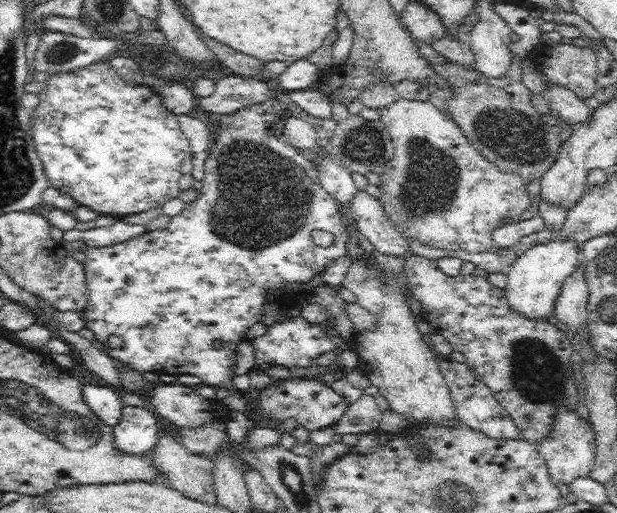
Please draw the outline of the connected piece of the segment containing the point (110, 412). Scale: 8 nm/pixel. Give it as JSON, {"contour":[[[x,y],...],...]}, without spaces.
{"contour":[[[84,385],[82,388],[84,401],[104,423],[116,426],[121,418],[122,402],[114,388],[101,385]]]}

